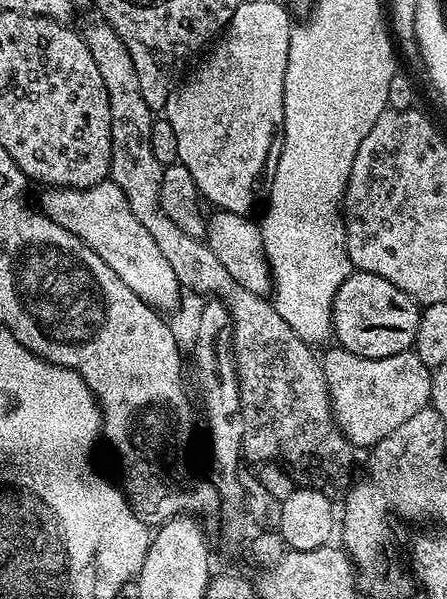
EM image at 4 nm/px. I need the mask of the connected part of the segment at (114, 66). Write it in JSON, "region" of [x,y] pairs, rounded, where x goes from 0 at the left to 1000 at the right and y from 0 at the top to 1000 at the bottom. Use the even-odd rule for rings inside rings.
{"region":[[[208,28],[195,35],[186,45],[179,45],[179,57],[183,67],[197,75],[197,82],[206,88],[206,102],[215,102],[215,115],[224,115],[224,129],[233,129],[233,149],[242,149],[242,175],[246,177],[246,194],[251,195],[251,262],[246,264],[246,290],[242,294],[244,304],[268,309],[268,316],[277,322],[277,329],[286,336],[286,349],[295,349],[304,369],[313,369],[313,376],[322,376],[322,382],[331,382],[331,389],[340,396],[340,402],[349,402],[358,422],[367,422],[367,431],[374,432],[376,442],[385,442],[385,456],[398,459],[398,471],[409,481],[427,479],[443,492],[454,496],[477,496],[481,501],[497,504],[506,513],[510,523],[517,526],[517,556],[521,559],[519,581],[523,591],[526,616],[532,618],[535,633],[535,659],[537,659],[537,694],[544,696],[546,726],[544,743],[539,753],[555,753],[559,761],[568,766],[595,765],[604,760],[631,758],[644,765],[651,775],[669,780],[667,786],[685,800],[700,801],[714,811],[727,813],[736,805],[758,808],[770,803],[776,795],[776,783],[785,773],[785,750],[779,730],[756,715],[756,705],[747,699],[747,684],[738,674],[738,658],[734,656],[734,643],[729,631],[720,621],[720,609],[714,594],[700,593],[696,574],[682,573],[673,563],[653,549],[653,543],[644,543],[644,536],[635,536],[635,529],[626,529],[626,523],[613,513],[611,504],[602,497],[575,492],[573,489],[555,489],[555,482],[546,482],[546,476],[537,476],[537,469],[526,469],[519,456],[510,456],[510,449],[501,449],[497,437],[483,431],[483,422],[474,422],[474,416],[452,399],[438,396],[421,396],[421,389],[409,389],[394,374],[389,374],[376,361],[367,357],[367,349],[358,349],[358,302],[362,301],[365,275],[349,265],[340,252],[340,215],[345,209],[347,194],[336,184],[336,177],[322,169],[322,160],[313,155],[313,129],[304,129],[304,109],[295,109],[295,88],[286,88],[286,82],[277,75],[277,68],[268,68],[268,62],[260,55],[260,48],[251,48],[251,42],[239,32],[226,28]]]}

